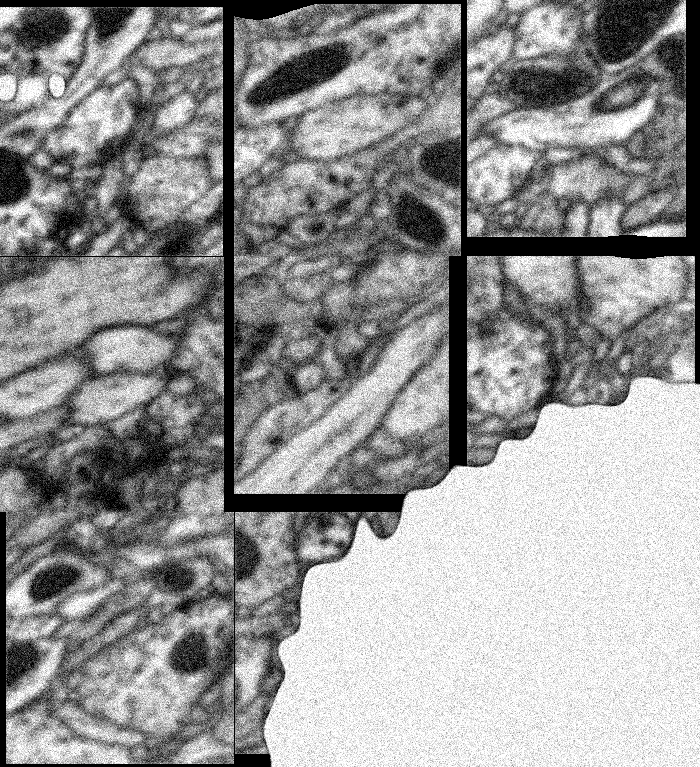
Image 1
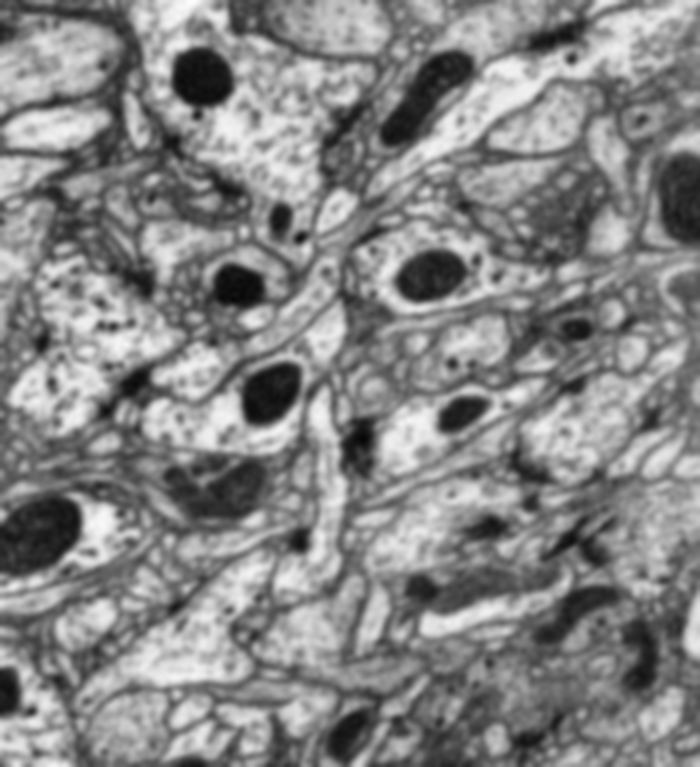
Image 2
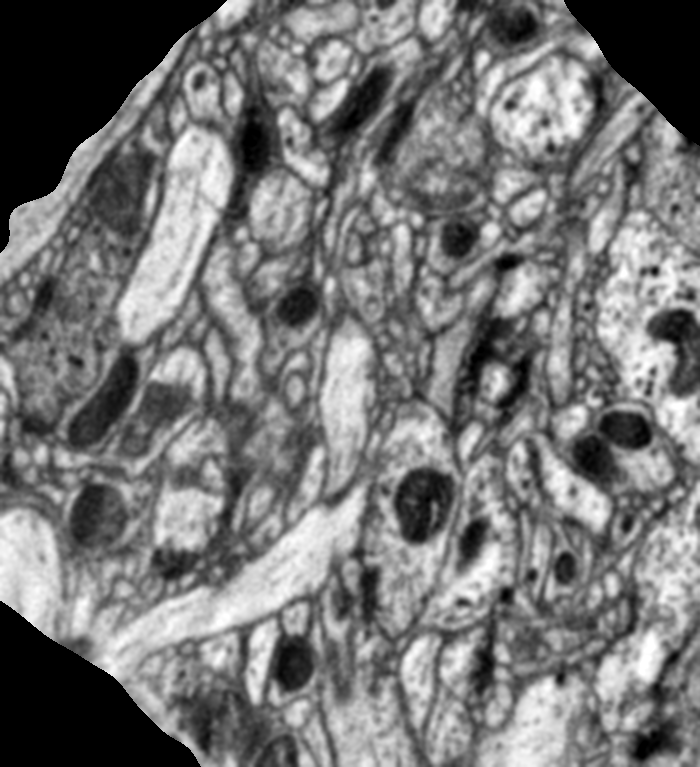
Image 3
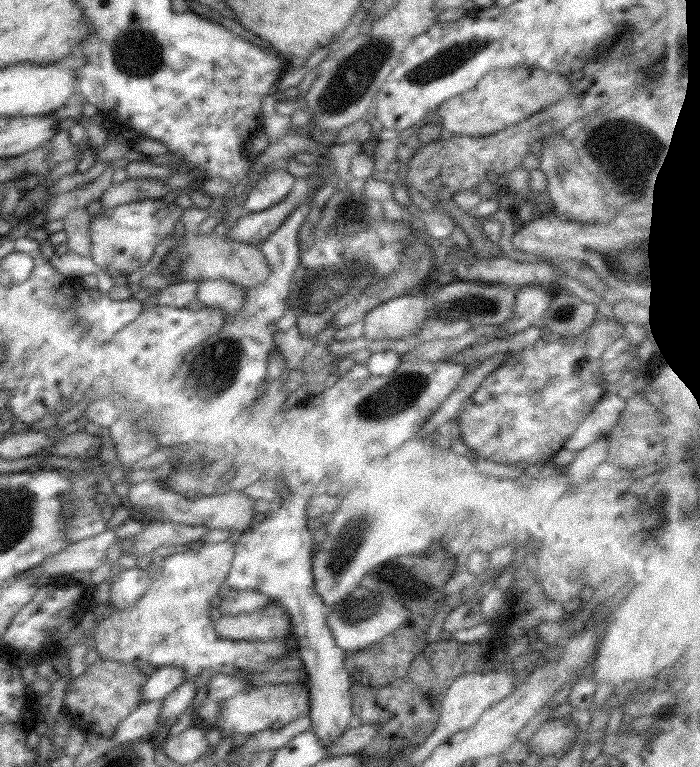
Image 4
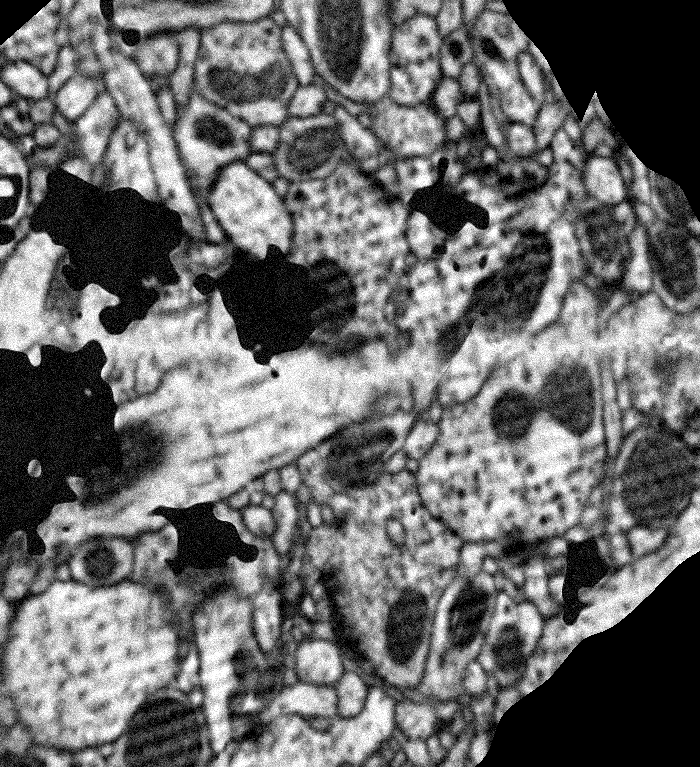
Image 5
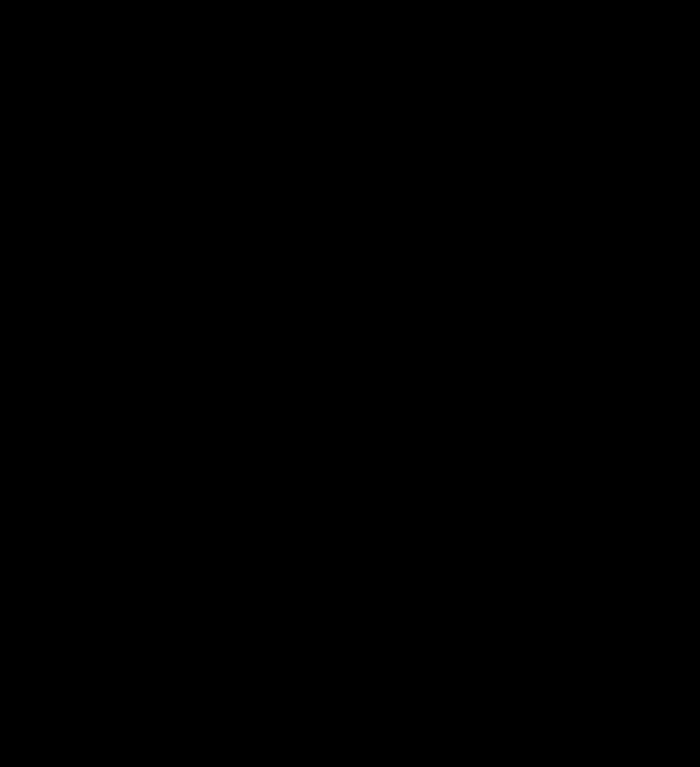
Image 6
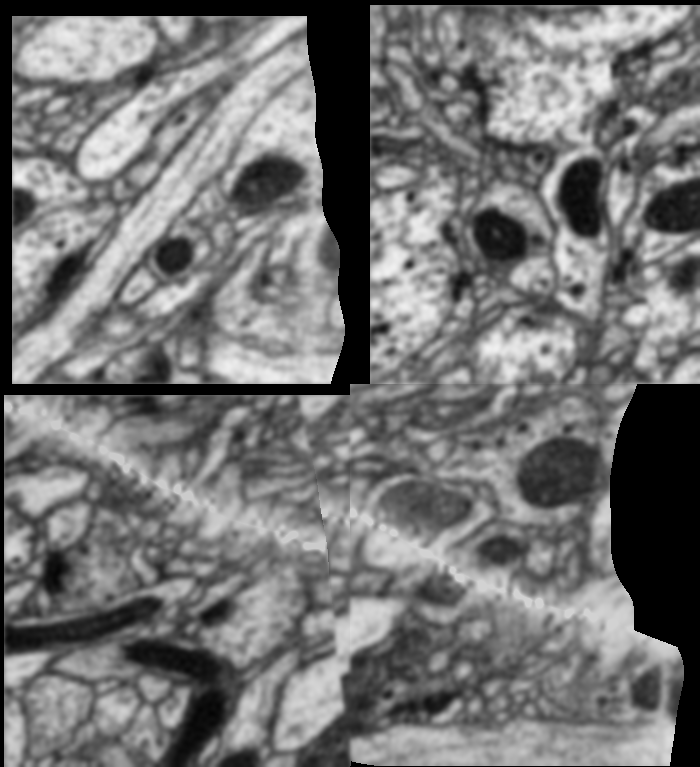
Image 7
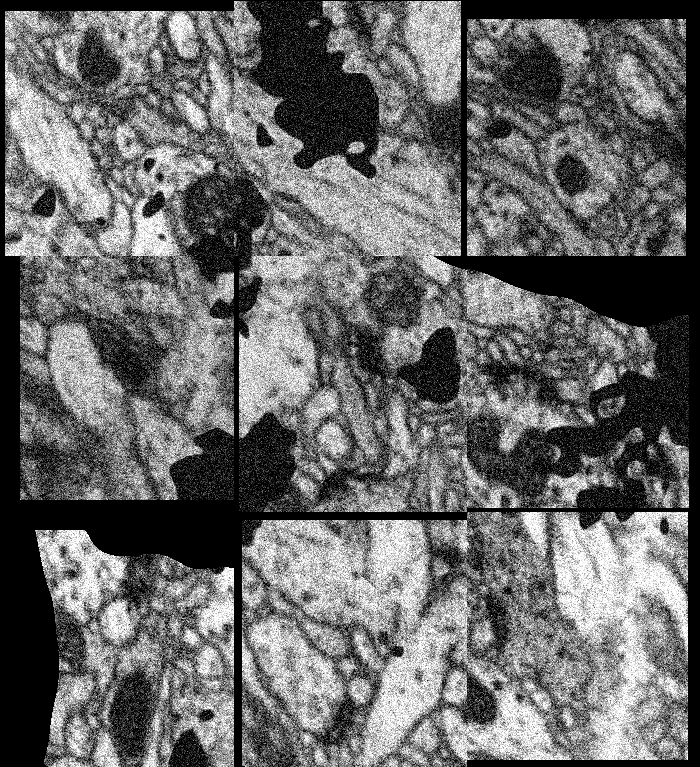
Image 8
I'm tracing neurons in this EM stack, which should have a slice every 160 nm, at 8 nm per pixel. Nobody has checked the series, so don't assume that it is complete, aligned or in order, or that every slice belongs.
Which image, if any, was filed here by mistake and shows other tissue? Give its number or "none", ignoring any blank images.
5

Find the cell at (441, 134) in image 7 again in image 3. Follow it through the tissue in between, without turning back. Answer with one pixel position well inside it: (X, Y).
(621, 450)

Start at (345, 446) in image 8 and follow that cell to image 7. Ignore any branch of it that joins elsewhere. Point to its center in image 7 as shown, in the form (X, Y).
(35, 494)

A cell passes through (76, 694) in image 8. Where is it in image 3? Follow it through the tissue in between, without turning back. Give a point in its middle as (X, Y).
(311, 26)

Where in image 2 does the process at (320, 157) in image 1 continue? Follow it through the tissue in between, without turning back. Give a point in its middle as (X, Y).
(556, 122)

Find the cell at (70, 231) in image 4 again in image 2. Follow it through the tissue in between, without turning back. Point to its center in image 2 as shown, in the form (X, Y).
(118, 204)

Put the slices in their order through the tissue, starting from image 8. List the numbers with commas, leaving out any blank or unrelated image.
8, 3, 7, 2, 4, 1

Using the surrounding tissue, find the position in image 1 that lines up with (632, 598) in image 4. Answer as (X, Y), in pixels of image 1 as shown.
(436, 336)

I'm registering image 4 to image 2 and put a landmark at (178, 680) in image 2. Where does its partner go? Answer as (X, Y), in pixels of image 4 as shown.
(139, 664)

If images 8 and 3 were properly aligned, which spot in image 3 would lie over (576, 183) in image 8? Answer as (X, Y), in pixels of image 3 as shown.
(567, 574)

